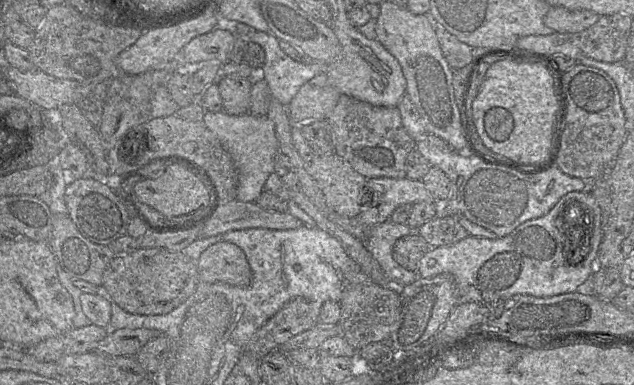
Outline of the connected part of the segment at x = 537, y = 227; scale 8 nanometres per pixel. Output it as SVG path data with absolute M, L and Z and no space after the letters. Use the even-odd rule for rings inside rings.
M574 191L564 195L546 215L524 222L507 236L487 239L468 235L455 244L431 248L421 258L416 273L420 278L429 278L442 273L452 275L459 301L490 304L513 295L552 297L575 292L580 285L589 280L595 268L598 267L597 255L602 240L602 210L599 204L590 192ZM572 201L578 201L590 208L592 212L591 234L582 239L581 233L573 233L572 237L567 236L565 245L562 247L562 245L558 245L561 228L556 226L556 219L563 214L566 204Z

